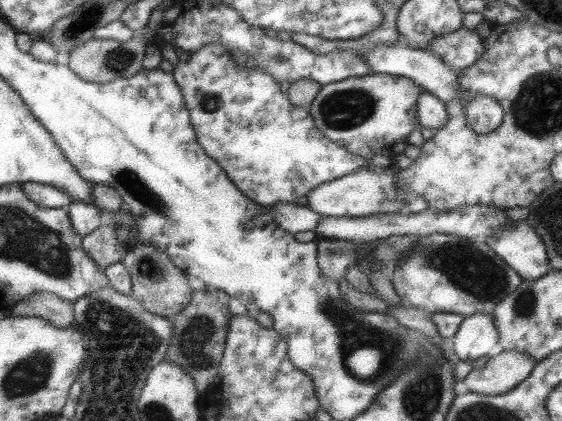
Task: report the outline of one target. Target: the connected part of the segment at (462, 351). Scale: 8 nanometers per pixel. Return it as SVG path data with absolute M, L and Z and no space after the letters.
M473 313L464 316L456 333L450 339L452 363L474 361L487 356L496 345L498 334L490 315Z

